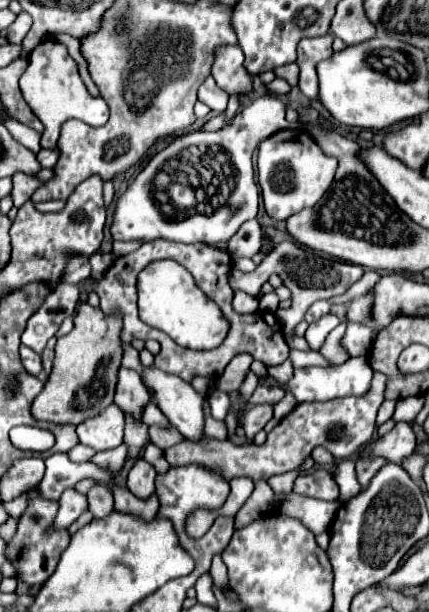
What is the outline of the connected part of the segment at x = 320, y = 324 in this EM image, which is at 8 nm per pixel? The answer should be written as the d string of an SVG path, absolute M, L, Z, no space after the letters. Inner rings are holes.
M328 313L328 315L322 317L322 319L318 319L316 323L310 323L310 327L308 327L306 333L304 333L304 339L308 341L308 347L310 347L312 351L320 351L324 339L328 337L328 333L330 333L338 323L340 323L340 319L338 319L336 315L332 315L332 313Z

